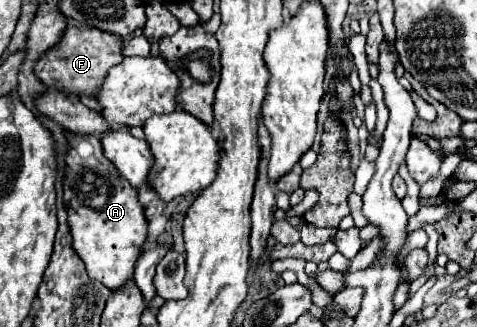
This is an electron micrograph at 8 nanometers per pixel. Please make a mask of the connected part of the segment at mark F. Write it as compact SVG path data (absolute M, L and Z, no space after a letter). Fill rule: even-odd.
M67 25L67 31L63 33L63 39L51 47L51 51L47 51L47 55L43 55L43 59L39 59L39 63L35 63L35 77L41 79L41 83L49 89L45 89L43 93L35 95L35 105L37 111L53 121L57 121L63 129L77 133L77 135L103 135L105 131L109 131L111 127L107 125L107 121L103 121L103 117L95 111L89 111L77 95L85 93L85 95L95 95L95 91L99 89L99 85L103 83L107 71L115 65L123 61L121 55L121 47L123 47L123 39L119 39L117 35L93 29L93 27L75 27L75 25Z

